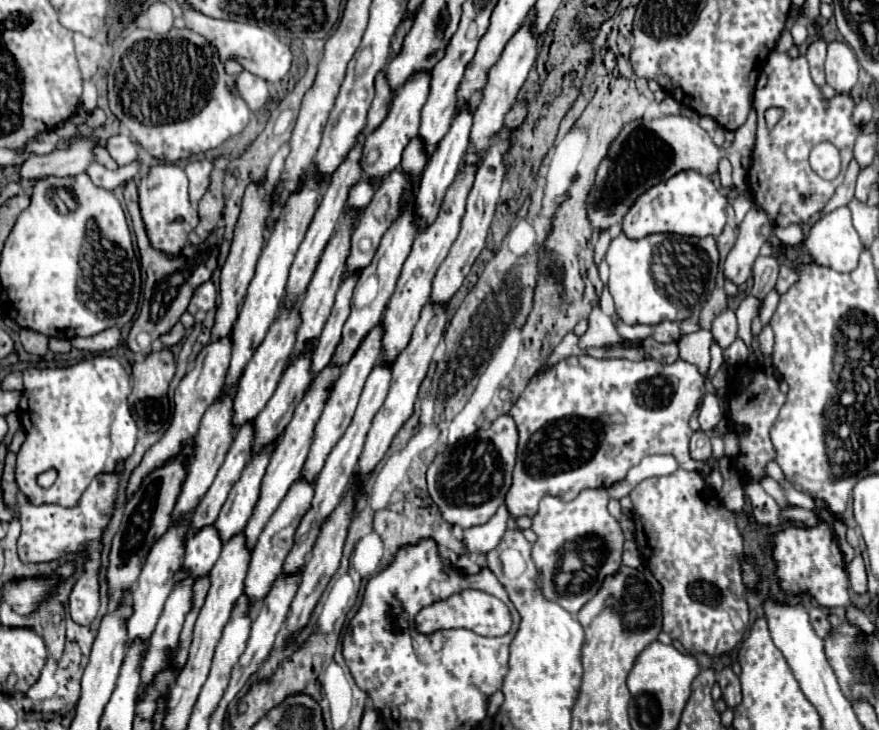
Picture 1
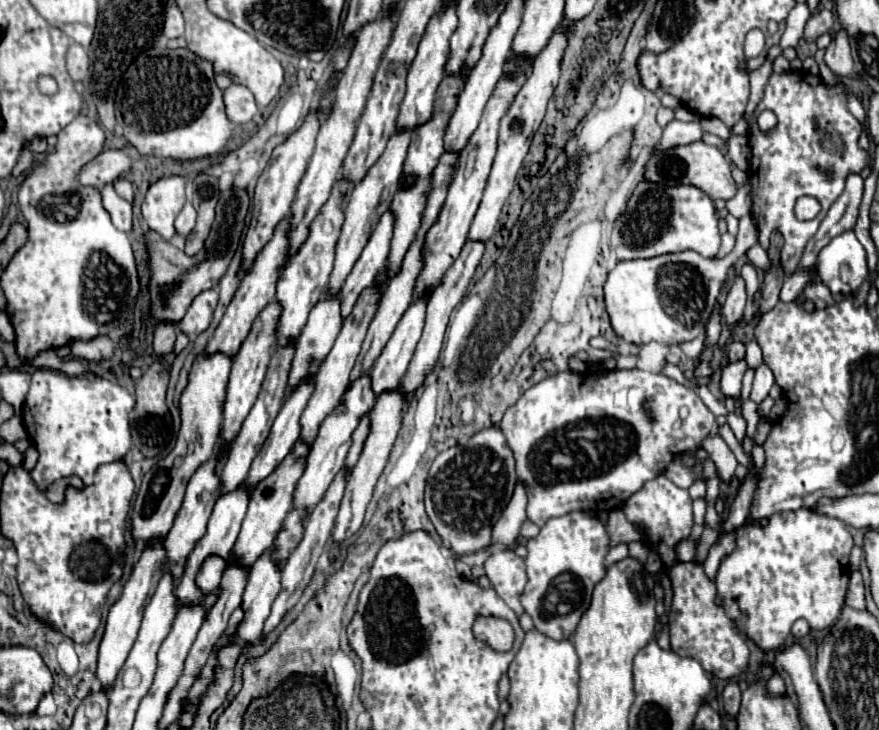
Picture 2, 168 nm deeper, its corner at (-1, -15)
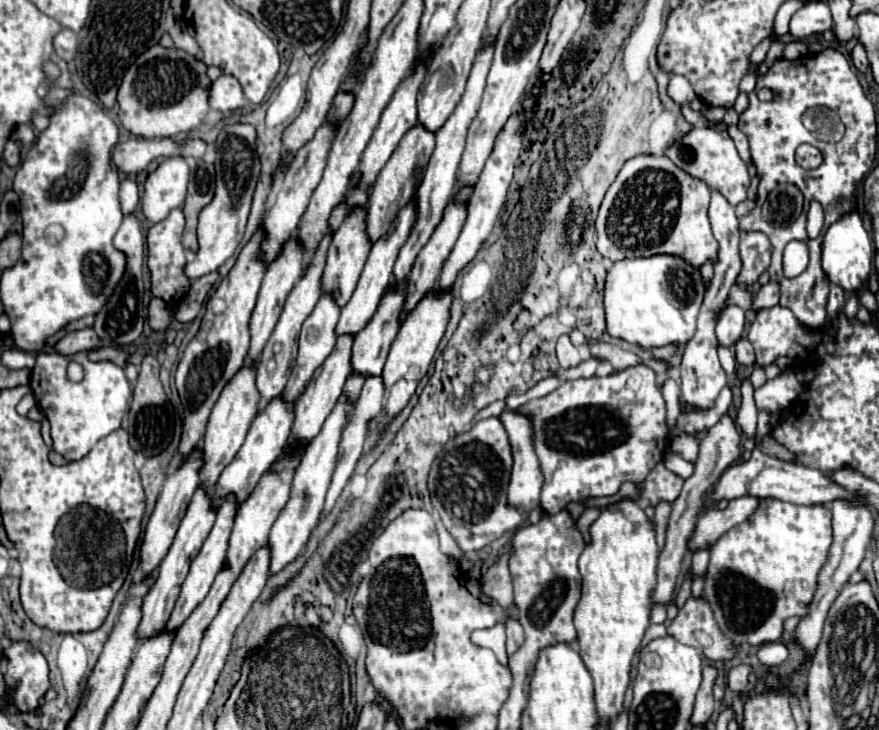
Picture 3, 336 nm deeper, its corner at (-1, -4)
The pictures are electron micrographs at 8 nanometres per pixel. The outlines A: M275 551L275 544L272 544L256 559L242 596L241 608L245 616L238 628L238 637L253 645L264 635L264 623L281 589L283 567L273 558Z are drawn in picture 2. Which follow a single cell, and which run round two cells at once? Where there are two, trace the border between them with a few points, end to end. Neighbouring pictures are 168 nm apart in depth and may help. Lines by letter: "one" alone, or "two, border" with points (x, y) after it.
A: one

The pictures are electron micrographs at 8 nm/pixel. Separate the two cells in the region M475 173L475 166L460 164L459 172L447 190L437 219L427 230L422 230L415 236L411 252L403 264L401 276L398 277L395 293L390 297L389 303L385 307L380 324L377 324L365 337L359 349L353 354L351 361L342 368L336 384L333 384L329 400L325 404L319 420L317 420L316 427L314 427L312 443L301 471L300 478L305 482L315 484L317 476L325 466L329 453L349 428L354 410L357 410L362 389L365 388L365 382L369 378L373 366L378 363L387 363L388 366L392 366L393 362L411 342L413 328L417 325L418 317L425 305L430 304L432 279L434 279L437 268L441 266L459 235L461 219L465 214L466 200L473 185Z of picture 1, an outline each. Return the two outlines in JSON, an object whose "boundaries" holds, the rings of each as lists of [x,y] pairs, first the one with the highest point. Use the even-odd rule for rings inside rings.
{"boundaries":[[[[460,164],[459,172],[454,177],[453,184],[447,190],[437,219],[433,221],[427,230],[422,230],[415,236],[411,252],[407,256],[405,264],[403,264],[401,276],[398,277],[395,293],[390,297],[385,312],[383,312],[383,318],[381,318],[382,338],[379,363],[387,363],[388,366],[392,366],[393,362],[397,360],[397,357],[411,342],[413,328],[417,325],[418,317],[425,305],[430,304],[432,279],[434,279],[437,268],[441,266],[442,261],[449,254],[451,246],[453,246],[459,235],[461,219],[465,214],[466,200],[473,185],[475,173],[475,166]]],[[[377,324],[374,329],[369,332],[369,335],[365,337],[359,349],[353,354],[351,361],[342,368],[336,384],[333,384],[329,400],[325,404],[319,416],[319,420],[317,420],[316,427],[314,427],[312,443],[301,471],[300,478],[305,480],[305,482],[315,484],[317,476],[319,476],[321,469],[325,466],[325,461],[327,461],[329,453],[331,453],[331,450],[334,449],[334,445],[337,445],[337,442],[341,440],[341,437],[343,437],[343,434],[345,434],[345,431],[349,428],[350,422],[352,422],[353,419],[354,410],[357,410],[362,389],[365,388],[365,382],[369,378],[370,370],[373,370],[373,366],[379,363],[378,358],[381,352],[381,338],[382,328],[380,324]]]]}

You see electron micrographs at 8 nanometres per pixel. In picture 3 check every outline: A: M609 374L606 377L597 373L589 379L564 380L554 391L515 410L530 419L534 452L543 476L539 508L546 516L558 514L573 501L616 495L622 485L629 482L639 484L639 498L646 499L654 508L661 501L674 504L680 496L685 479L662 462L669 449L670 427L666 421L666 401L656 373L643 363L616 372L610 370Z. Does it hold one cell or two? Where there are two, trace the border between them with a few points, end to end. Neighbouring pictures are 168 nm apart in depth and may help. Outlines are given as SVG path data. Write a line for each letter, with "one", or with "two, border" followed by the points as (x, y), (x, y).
A: two, border (661, 460), (648, 473), (639, 484)

